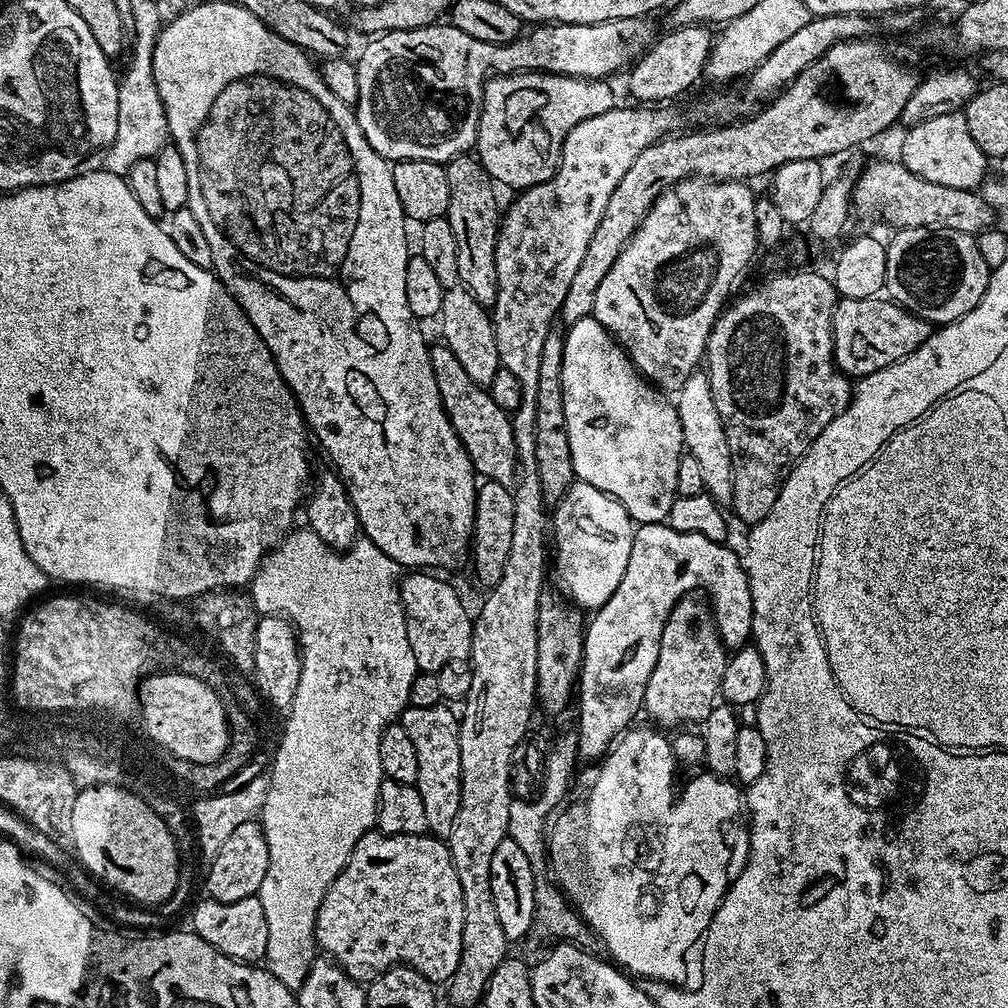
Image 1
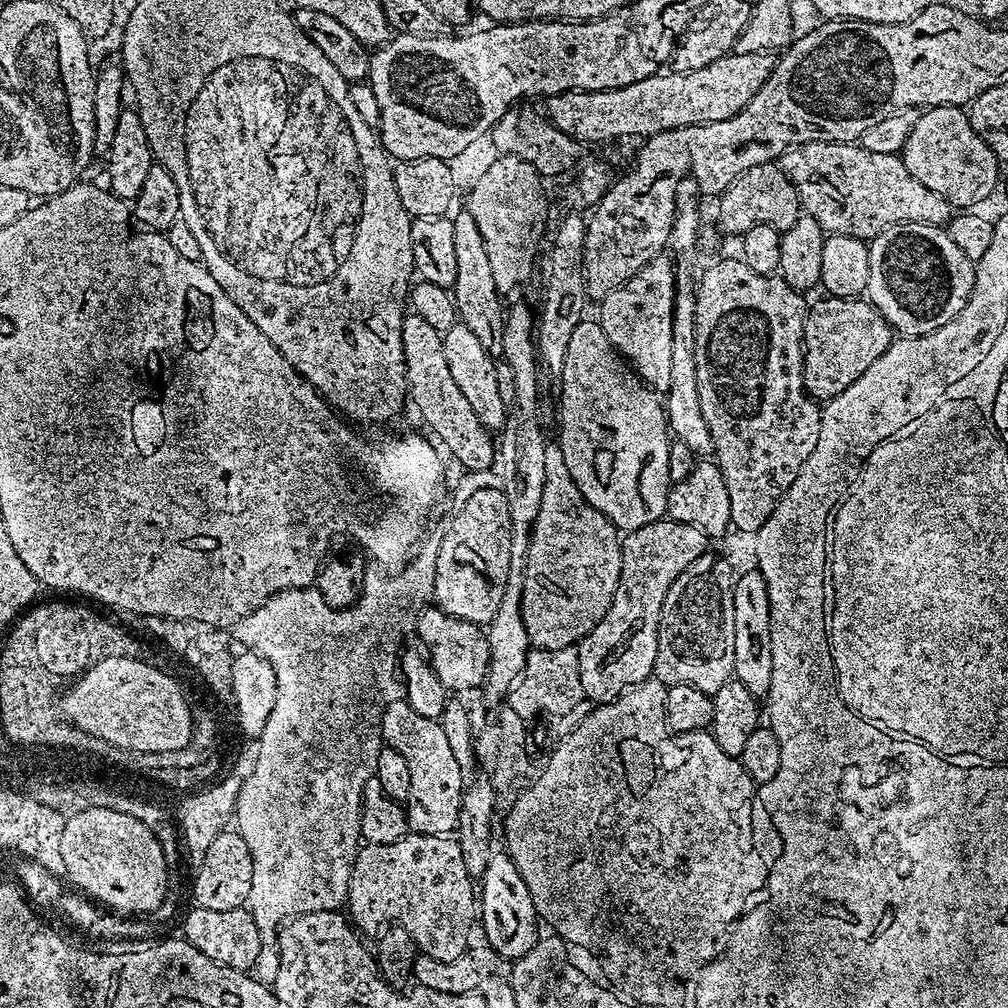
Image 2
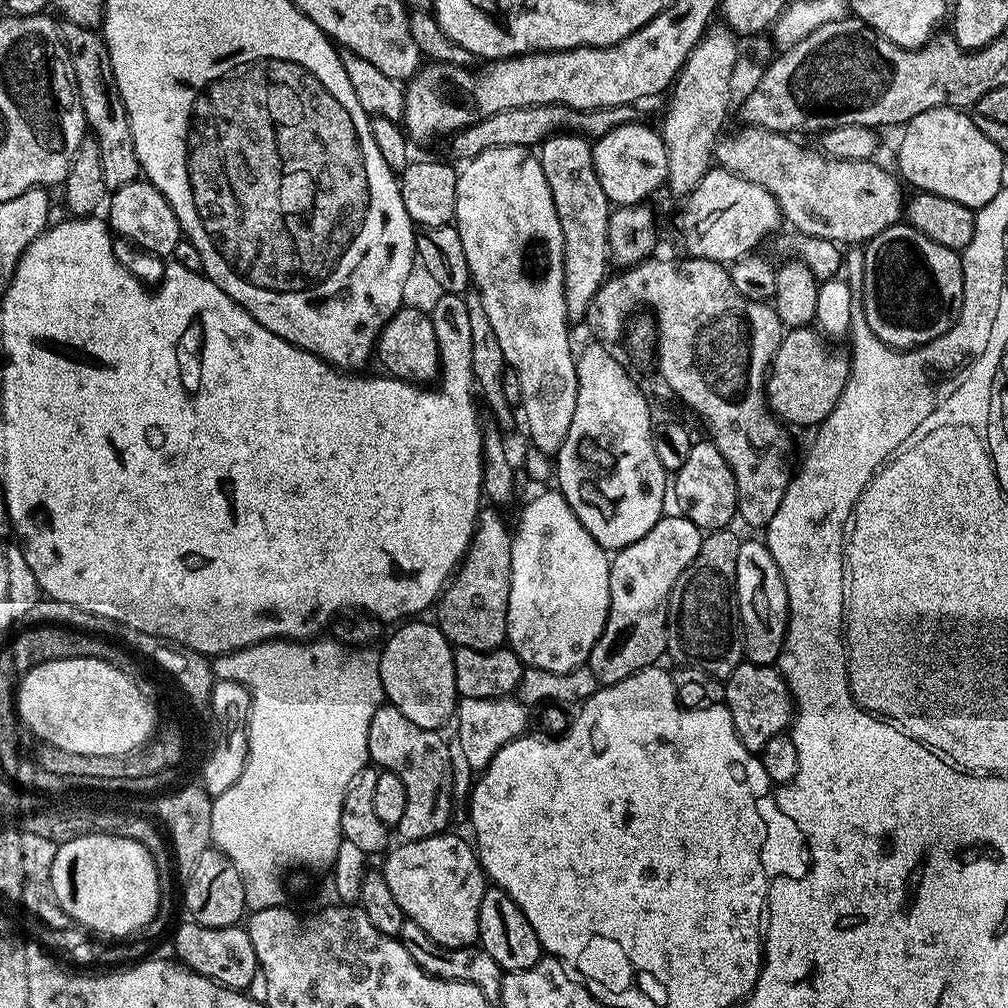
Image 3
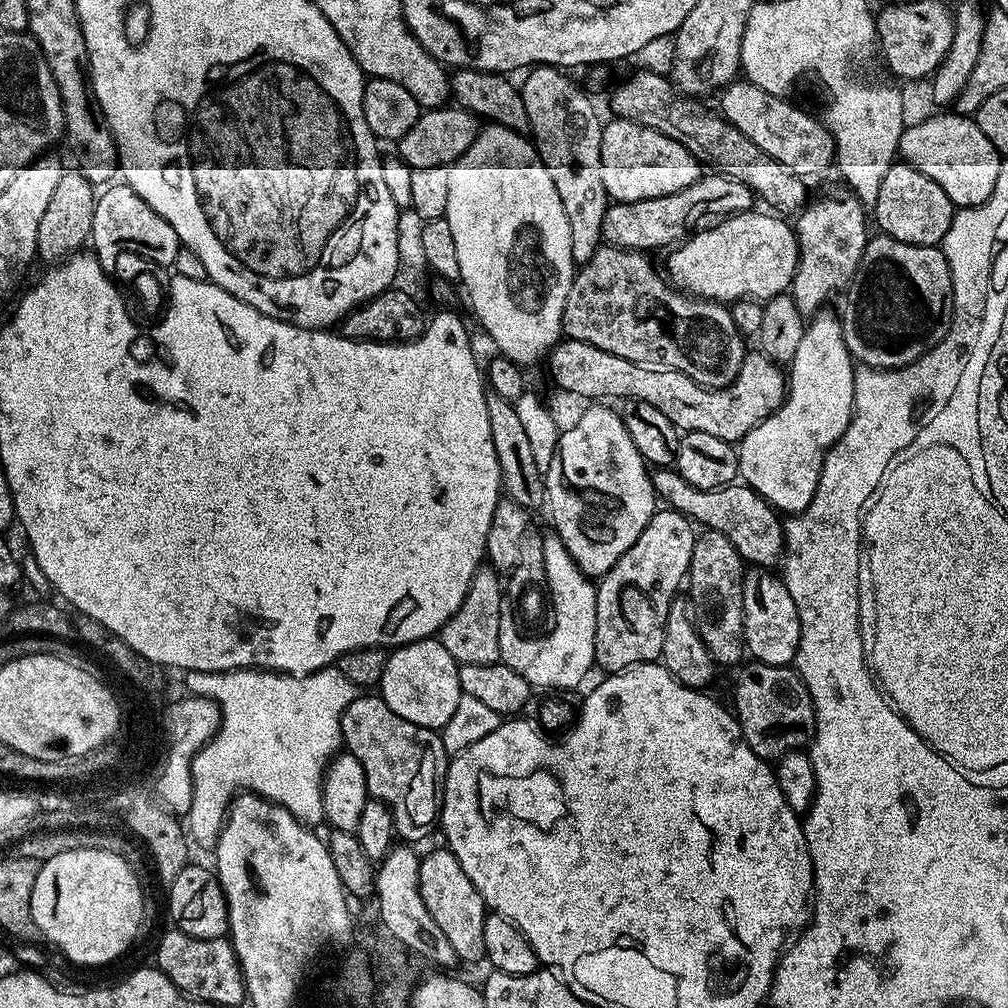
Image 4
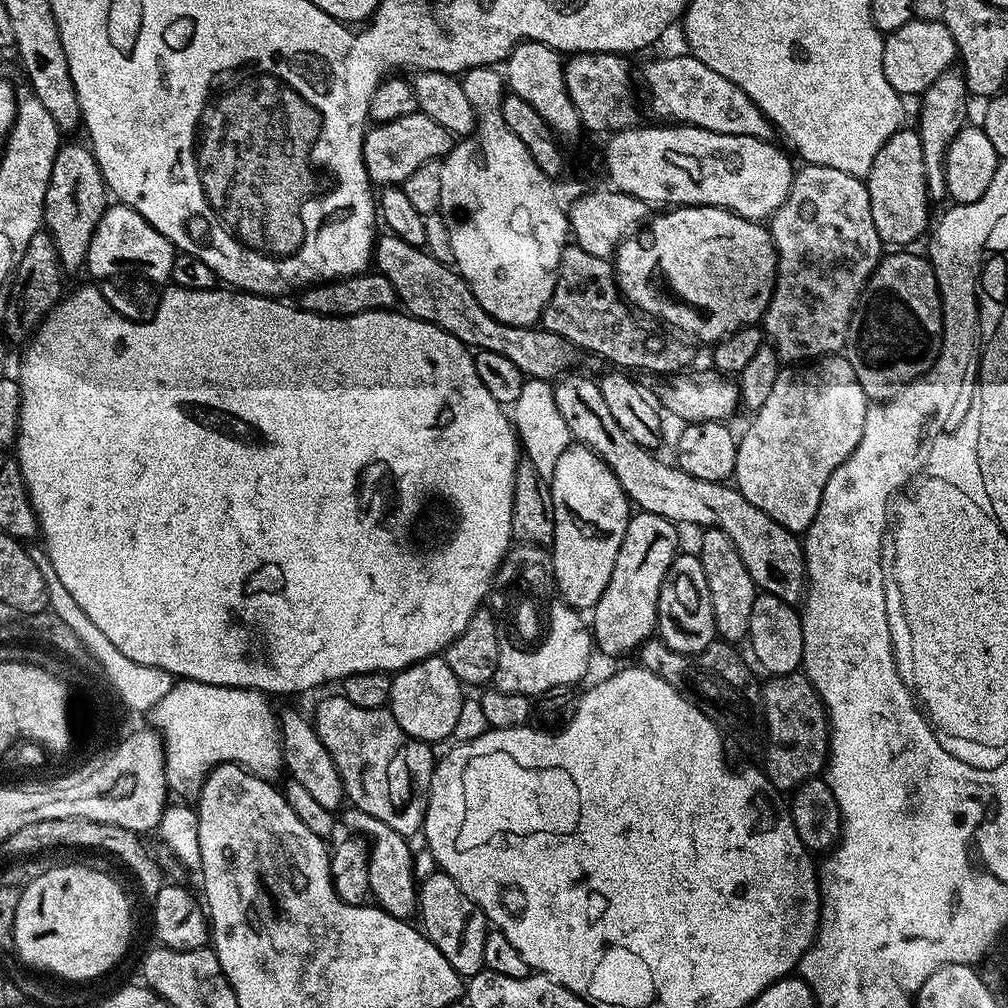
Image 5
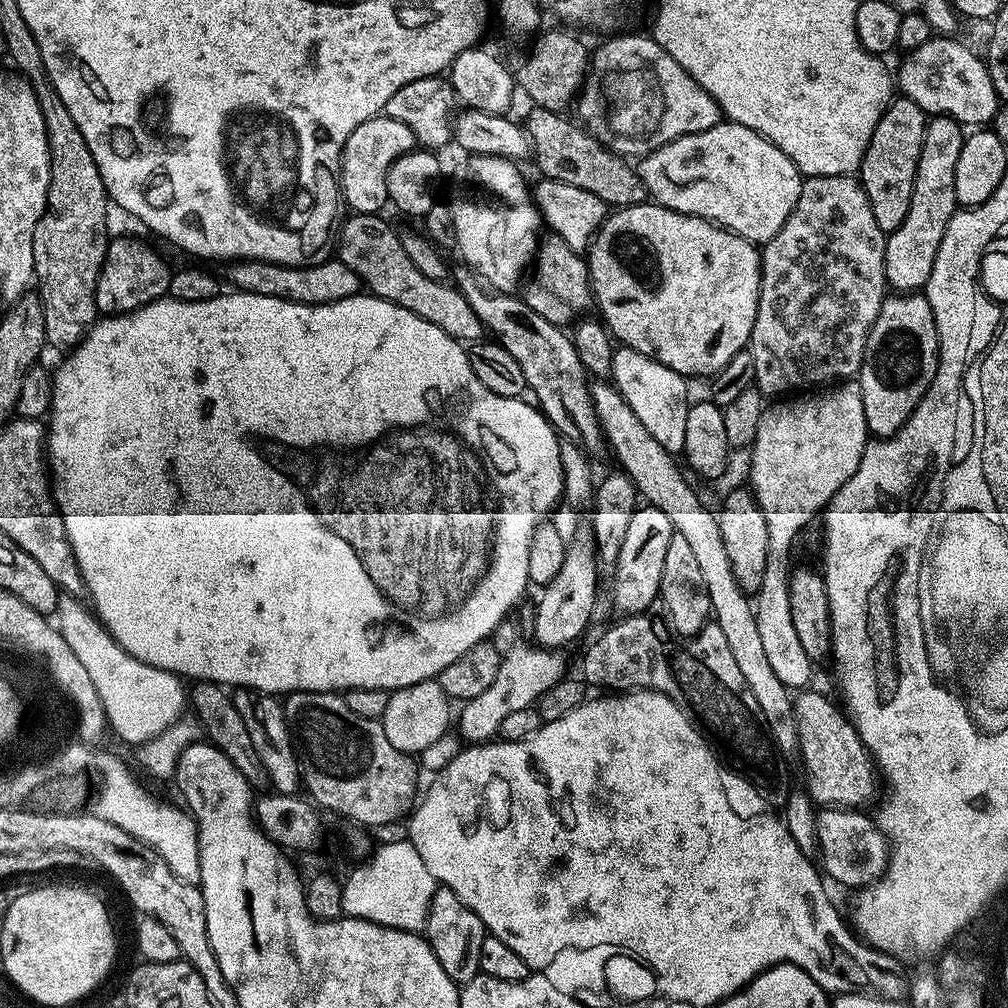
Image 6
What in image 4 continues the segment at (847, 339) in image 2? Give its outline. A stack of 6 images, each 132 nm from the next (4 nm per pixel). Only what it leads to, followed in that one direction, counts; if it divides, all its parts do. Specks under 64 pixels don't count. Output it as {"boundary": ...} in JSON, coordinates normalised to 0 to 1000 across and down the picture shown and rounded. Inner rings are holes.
{"boundary":[[[563,335],[557,336],[555,341],[548,344],[548,348],[542,354],[543,361],[544,369],[548,372],[549,379],[558,388],[583,397],[579,399],[599,399],[602,398],[599,397],[602,393],[612,393],[615,399],[624,397],[645,399],[645,403],[650,403],[655,410],[661,411],[661,415],[665,415],[665,419],[669,419],[669,423],[675,426],[676,430],[695,429],[696,431],[705,431],[707,435],[716,435],[724,441],[729,441],[735,438],[758,416],[773,407],[775,401],[779,398],[780,392],[780,373],[775,362],[766,360],[753,347],[743,348],[739,352],[729,377],[720,385],[698,385],[692,379],[688,379],[688,375],[685,375],[676,369],[671,369],[667,365],[630,361],[621,355],[613,355],[613,351],[593,347],[593,343],[588,341]]]}

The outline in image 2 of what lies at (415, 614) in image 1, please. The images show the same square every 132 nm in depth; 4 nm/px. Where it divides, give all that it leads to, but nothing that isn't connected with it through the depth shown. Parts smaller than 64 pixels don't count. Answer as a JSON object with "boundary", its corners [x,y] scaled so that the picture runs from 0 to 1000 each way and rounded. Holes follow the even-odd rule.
{"boundary":[[[425,601],[413,612],[411,627],[417,630],[422,643],[420,646],[427,652],[429,664],[445,688],[461,688],[483,676],[486,641],[481,624],[475,618],[447,611],[436,601]]]}

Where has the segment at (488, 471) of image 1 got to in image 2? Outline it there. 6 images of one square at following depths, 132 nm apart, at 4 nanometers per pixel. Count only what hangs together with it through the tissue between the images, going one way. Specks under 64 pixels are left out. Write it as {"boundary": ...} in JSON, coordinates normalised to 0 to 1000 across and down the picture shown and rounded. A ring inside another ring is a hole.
{"boundary":[[[405,312],[401,314],[399,323],[399,341],[401,343],[401,362],[405,367],[405,388],[408,400],[413,400],[413,405],[417,408],[417,413],[429,424],[428,432],[432,434],[438,441],[444,443],[444,448],[460,464],[465,464],[468,468],[480,468],[488,459],[494,456],[494,440],[489,430],[484,425],[476,421],[474,411],[466,404],[466,398],[460,394],[458,387],[450,380],[450,374],[446,372],[446,363],[442,360],[442,343],[438,326],[427,323],[423,315],[412,312]]]}

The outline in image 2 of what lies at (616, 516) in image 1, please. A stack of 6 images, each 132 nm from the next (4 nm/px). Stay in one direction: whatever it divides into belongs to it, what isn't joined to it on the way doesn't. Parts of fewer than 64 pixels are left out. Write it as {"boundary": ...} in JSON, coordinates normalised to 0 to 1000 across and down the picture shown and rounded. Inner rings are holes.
{"boundary":[[[555,446],[545,447],[544,453],[542,454],[542,486],[538,486],[538,506],[535,507],[532,520],[528,524],[528,537],[524,543],[524,562],[520,566],[520,589],[519,597],[517,599],[520,620],[522,621],[522,627],[524,629],[524,638],[529,644],[550,646],[558,645],[559,642],[574,640],[578,631],[582,631],[583,626],[599,612],[601,605],[607,599],[609,585],[613,581],[613,573],[615,572],[615,566],[617,565],[617,550],[615,549],[616,539],[617,532],[613,525],[611,525],[596,508],[589,506],[589,502],[585,502],[581,498],[581,494],[577,494],[577,490],[573,486],[569,474],[565,474],[565,466],[560,457],[560,449]]]}

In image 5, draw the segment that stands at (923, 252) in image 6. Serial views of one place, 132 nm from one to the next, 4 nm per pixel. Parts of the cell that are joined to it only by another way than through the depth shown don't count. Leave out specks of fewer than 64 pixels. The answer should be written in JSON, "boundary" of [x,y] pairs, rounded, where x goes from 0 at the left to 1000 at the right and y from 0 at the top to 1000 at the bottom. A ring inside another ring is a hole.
{"boundary":[[[948,69],[937,71],[912,96],[911,130],[915,137],[915,161],[919,161],[919,185],[921,193],[926,199],[938,197],[940,194],[940,186],[937,176],[937,158],[942,141],[946,141],[948,134],[958,125],[959,119],[956,118],[960,115],[960,99],[962,100],[960,83],[956,80],[955,74]]]}

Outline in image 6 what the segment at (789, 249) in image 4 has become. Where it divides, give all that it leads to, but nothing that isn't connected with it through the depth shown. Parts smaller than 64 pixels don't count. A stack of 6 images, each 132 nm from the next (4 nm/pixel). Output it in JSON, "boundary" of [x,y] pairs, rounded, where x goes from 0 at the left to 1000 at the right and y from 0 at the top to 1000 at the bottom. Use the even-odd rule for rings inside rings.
{"boundary":[[[640,200],[637,202],[625,202],[621,206],[611,206],[599,217],[599,222],[583,244],[581,257],[583,260],[583,279],[587,282],[587,296],[590,305],[595,305],[593,311],[600,326],[618,344],[628,345],[677,371],[680,375],[687,373],[709,374],[710,370],[728,355],[728,351],[739,348],[743,344],[748,327],[748,315],[752,312],[752,296],[754,295],[754,251],[755,247],[747,242],[745,238],[736,236],[730,230],[723,230],[721,226],[716,226],[712,222],[707,222],[704,218],[697,218],[691,214],[682,214],[676,210],[670,210],[664,206],[650,200]]]}

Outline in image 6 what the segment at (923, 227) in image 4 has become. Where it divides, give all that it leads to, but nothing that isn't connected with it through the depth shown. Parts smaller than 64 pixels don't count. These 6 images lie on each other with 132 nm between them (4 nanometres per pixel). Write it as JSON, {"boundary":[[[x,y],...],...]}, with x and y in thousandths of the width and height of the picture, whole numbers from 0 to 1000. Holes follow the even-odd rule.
{"boundary":[[[886,98],[875,113],[867,133],[859,145],[859,153],[853,162],[851,178],[863,200],[867,220],[878,232],[891,228],[903,208],[903,196],[907,188],[907,173],[911,169],[911,153],[915,149],[915,133],[919,112],[905,99]]]}

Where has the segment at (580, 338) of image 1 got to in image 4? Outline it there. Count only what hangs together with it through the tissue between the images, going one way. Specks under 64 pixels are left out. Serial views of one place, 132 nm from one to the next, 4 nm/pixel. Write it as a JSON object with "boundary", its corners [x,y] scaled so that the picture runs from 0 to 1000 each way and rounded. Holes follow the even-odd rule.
{"boundary":[[[583,403],[571,417],[568,425],[562,424],[555,430],[551,450],[540,469],[542,505],[548,511],[551,531],[565,546],[572,562],[584,573],[597,573],[611,561],[613,554],[633,538],[633,530],[641,526],[641,518],[653,507],[653,493],[644,461],[639,459],[625,427],[621,427],[618,412],[603,403]]]}

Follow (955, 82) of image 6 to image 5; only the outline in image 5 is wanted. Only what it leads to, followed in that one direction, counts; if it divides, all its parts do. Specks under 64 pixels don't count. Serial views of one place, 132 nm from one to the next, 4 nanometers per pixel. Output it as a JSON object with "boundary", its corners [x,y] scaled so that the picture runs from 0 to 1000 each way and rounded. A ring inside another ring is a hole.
{"boundary":[[[906,18],[895,30],[887,30],[877,36],[875,50],[875,69],[879,69],[879,81],[887,85],[894,96],[912,96],[937,71],[945,66],[944,59],[949,59],[949,49],[942,30],[934,20],[917,21]]]}

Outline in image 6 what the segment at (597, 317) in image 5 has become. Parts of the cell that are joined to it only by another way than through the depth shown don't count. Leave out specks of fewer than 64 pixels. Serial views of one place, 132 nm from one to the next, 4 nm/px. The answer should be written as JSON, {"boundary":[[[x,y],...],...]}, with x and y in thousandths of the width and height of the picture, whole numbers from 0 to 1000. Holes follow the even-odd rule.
{"boundary":[[[550,232],[542,234],[535,239],[530,265],[527,267],[528,275],[526,270],[518,286],[518,297],[530,312],[538,312],[542,319],[563,323],[578,314],[582,311],[579,309],[583,305],[586,307],[589,302],[587,282],[583,279],[583,260],[576,251],[565,248],[558,236]]]}

